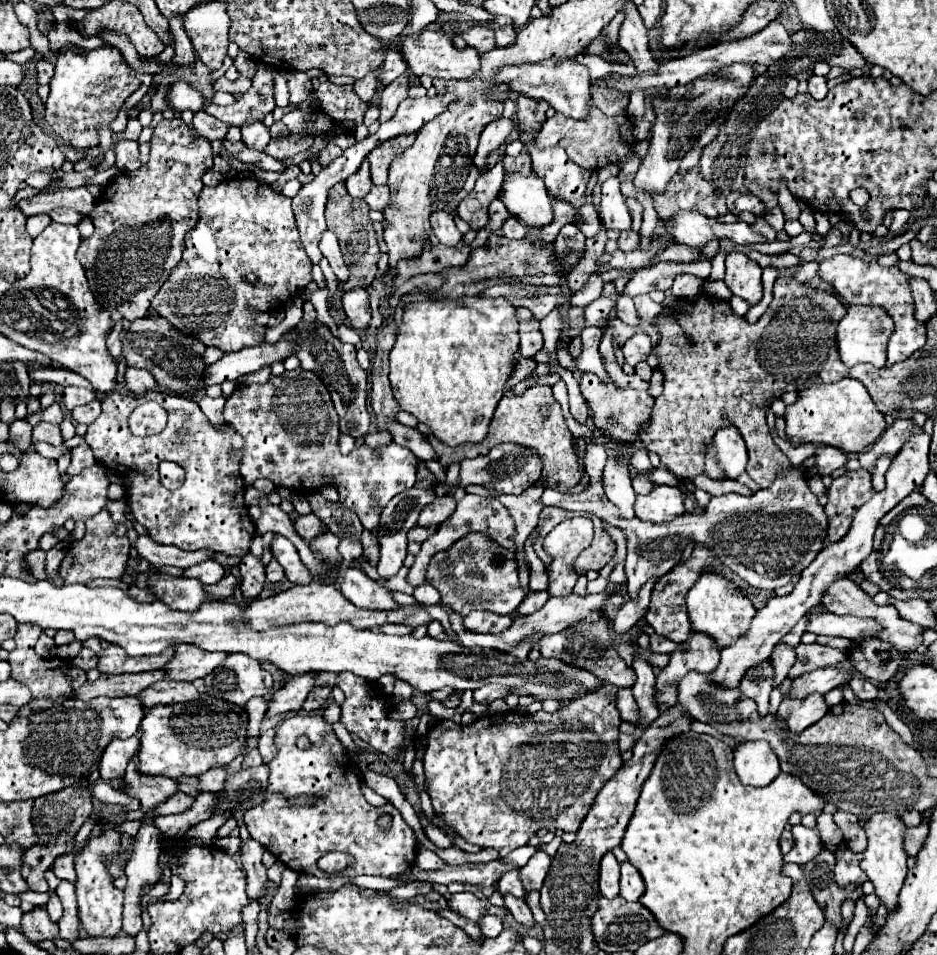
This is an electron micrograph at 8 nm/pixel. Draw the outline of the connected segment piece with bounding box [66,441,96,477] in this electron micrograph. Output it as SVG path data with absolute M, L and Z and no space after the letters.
M84 441L70 451L70 457L72 457L72 461L70 461L70 467L66 469L66 475L70 475L70 477L78 475L82 469L90 467L92 463L96 463L96 459L92 455L92 449Z

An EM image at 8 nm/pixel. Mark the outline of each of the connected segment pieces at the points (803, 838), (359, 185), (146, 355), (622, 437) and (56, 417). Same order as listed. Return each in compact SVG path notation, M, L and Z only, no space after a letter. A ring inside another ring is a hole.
M794 825L792 833L794 833L794 839L796 839L796 845L788 855L784 855L784 861L786 863L796 863L796 865L806 865L822 849L820 835L818 835L816 829L808 829L804 825Z
M364 159L358 173L354 173L352 177L346 179L346 187L348 187L348 193L352 197L366 197L370 193L370 187L372 187L372 181L370 181L370 165L368 161Z
M148 317L132 321L128 329L122 331L122 353L120 357L126 361L128 367L146 369L154 375L156 383L174 391L174 393L186 393L188 389L200 389L198 383L202 381L206 363L202 361L206 345L200 343L194 337L186 337L180 331L176 331L168 321L162 317L150 321Z
M584 373L582 375L580 393L584 395L586 403L592 409L592 417L594 417L596 429L606 433L610 437L610 441L614 441L614 443L636 443L638 441L638 433L642 431L642 425L646 425L646 421L650 421L655 402L655 399L648 391L620 389L620 387L616 387L612 383L612 379L602 381L594 373Z
M52 403L46 411L36 413L36 415L32 415L32 417L28 417L28 423L30 423L30 425L36 425L36 423L40 423L40 421L48 421L48 423L60 425L60 423L62 423L62 419L64 419L64 415L62 415L60 405L58 405L58 403Z

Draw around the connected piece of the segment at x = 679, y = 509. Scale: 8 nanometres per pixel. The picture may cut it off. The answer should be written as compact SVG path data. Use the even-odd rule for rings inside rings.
M656 485L650 495L636 497L634 511L636 511L636 517L644 521L654 521L654 523L672 521L674 517L686 513L684 493L680 487Z

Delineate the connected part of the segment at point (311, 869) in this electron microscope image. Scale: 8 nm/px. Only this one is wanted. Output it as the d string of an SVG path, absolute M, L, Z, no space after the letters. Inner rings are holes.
M294 713L284 719L276 729L274 745L278 755L268 763L268 799L244 813L244 823L252 839L262 843L264 849L276 855L288 869L316 877L330 877L316 865L318 859L330 851L348 853L356 859L346 871L348 877L396 877L414 865L418 847L414 831L406 825L394 805L388 803L372 807L364 799L360 791L360 775L354 771L354 763L348 759L342 743L320 713ZM300 735L310 739L310 747L304 751L296 747L296 739ZM302 795L314 799L314 803L290 803L292 797ZM384 813L392 817L392 825L388 829L376 825L376 819Z

